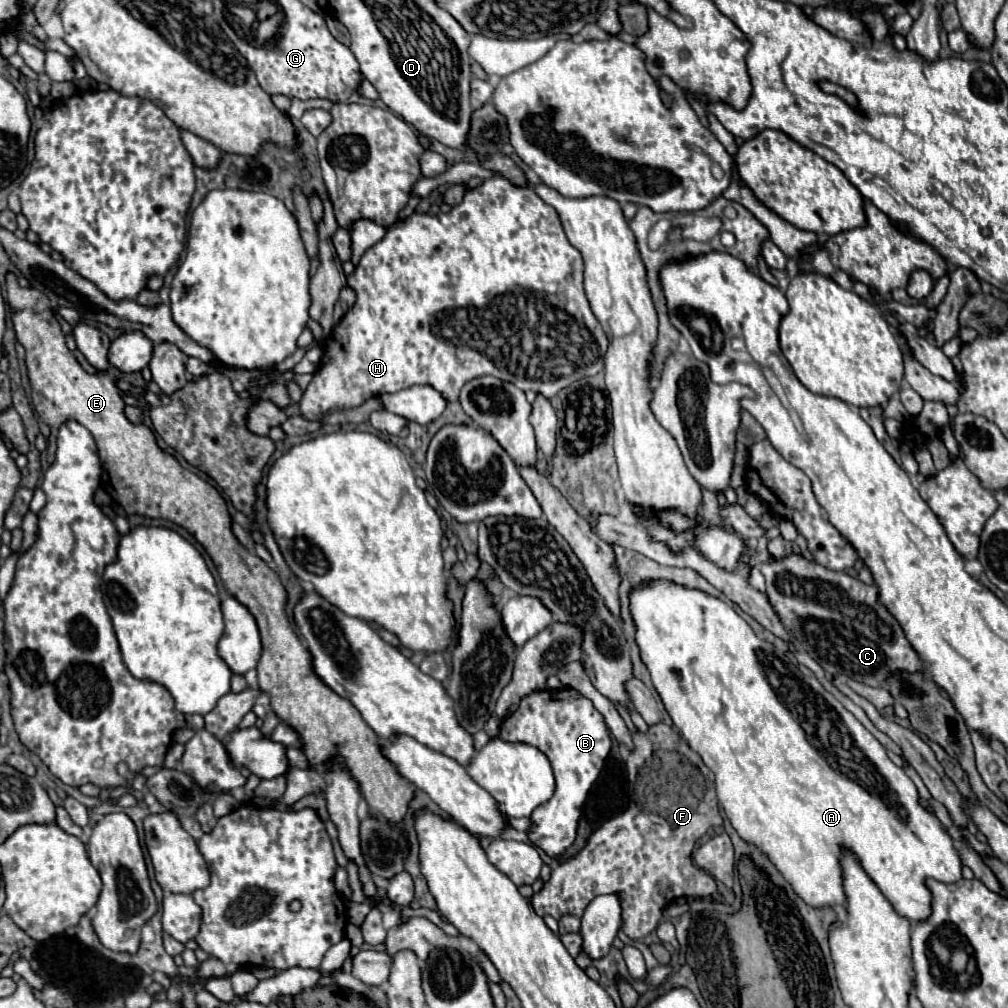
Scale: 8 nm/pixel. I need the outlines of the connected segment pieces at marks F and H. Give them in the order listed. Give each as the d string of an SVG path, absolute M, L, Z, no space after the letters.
M659 723L649 727L647 733L633 733L635 749L627 757L627 773L631 785L631 803L623 815L617 815L603 823L587 841L585 849L565 863L551 863L553 873L549 883L545 883L541 893L535 893L531 899L537 915L553 915L561 919L563 915L581 917L585 907L597 895L621 893L623 899L623 931L631 939L643 939L657 929L665 903L671 903L679 897L715 897L717 885L715 879L703 869L695 869L691 863L691 851L695 841L715 825L721 825L723 819L717 807L715 779L709 769L697 763L699 755L683 743L681 735L669 725Z
M491 177L491 179L485 179L481 185L477 185L475 189L467 189L463 201L459 205L455 205L449 213L439 213L439 215L413 213L405 223L391 225L387 229L385 237L365 251L357 269L347 277L347 283L349 283L349 287L353 287L357 291L357 301L345 313L345 317L333 327L331 335L325 339L321 365L313 373L313 379L307 385L307 389L299 401L301 415L307 421L319 421L331 411L353 409L353 407L363 405L369 397L375 397L381 393L395 393L395 391L407 389L411 385L433 385L437 391L443 393L443 397L447 401L455 401L461 387L467 381L471 381L475 377L483 377L483 375L493 375L501 381L511 381L521 391L533 389L535 393L543 395L545 399L551 399L567 385L579 381L579 377L591 377L603 369L607 337L605 337L599 321L591 313L589 301L583 291L581 253L567 241L559 215L551 205L547 205L533 189L515 187L503 177Z

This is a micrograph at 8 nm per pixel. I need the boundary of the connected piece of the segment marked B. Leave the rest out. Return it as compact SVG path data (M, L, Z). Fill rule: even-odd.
M541 689L523 697L515 713L503 719L499 737L503 741L521 741L533 745L549 757L557 787L553 797L531 813L535 829L529 833L529 839L549 857L561 855L575 841L581 807L591 785L597 781L613 745L603 715L587 697L575 689Z

